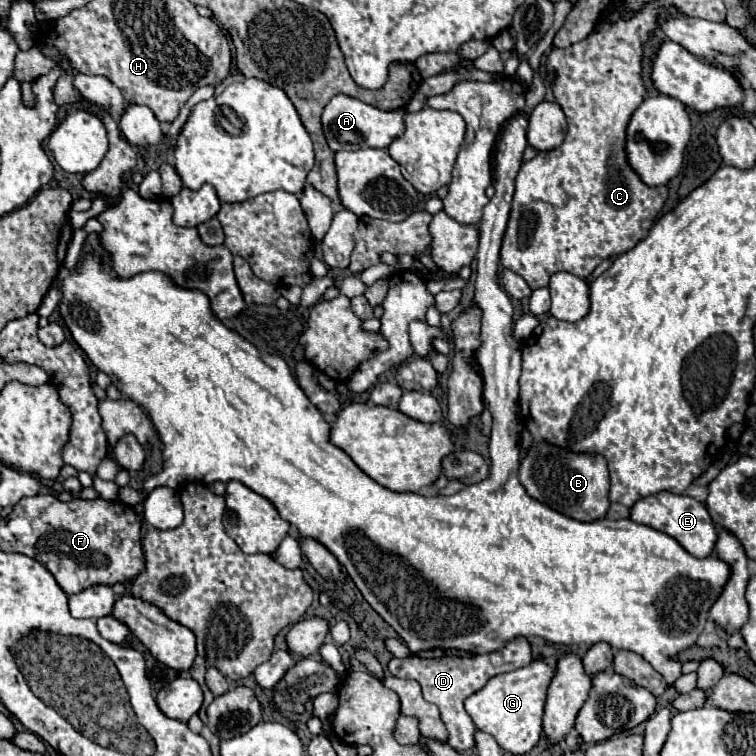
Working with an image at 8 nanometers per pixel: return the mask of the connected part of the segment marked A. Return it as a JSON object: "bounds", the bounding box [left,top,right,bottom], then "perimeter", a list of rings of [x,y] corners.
{"bounds":[321,95,405,151],"perimeter":[[[335,95],[327,105],[321,115],[325,139],[333,151],[345,149],[345,151],[355,151],[355,149],[365,149],[365,147],[375,147],[375,149],[385,149],[391,145],[393,139],[403,135],[405,123],[403,123],[403,109],[395,111],[383,111],[379,107],[367,105],[359,99],[353,99],[349,95]]]}

